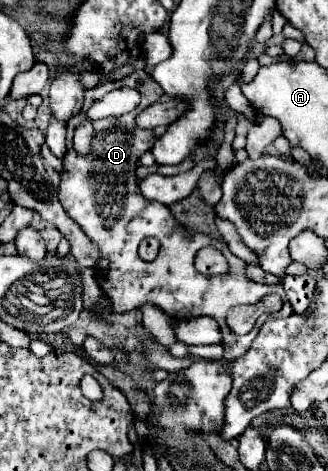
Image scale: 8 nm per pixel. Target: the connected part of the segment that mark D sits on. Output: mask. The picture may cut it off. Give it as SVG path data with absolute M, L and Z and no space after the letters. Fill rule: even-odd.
M137 70L129 78L117 84L101 84L95 90L97 92L109 92L111 88L121 88L121 86L131 86L141 92L141 104L123 114L123 116L111 116L103 120L93 120L95 136L91 140L91 148L87 156L79 156L73 148L73 132L77 126L87 122L85 110L91 106L91 98L95 96L93 90L87 90L85 94L85 104L73 120L67 120L67 152L63 156L63 174L61 174L61 184L59 184L59 200L71 220L75 220L81 230L97 244L101 250L103 258L99 262L99 268L95 272L95 278L103 290L105 296L109 296L113 310L115 312L127 312L133 308L139 308L147 302L159 306L169 318L173 320L191 320L199 316L209 316L219 324L219 330L223 334L221 344L225 348L223 358L227 362L233 362L241 354L245 354L257 336L259 328L263 322L257 322L253 332L247 336L235 336L227 324L225 324L225 314L233 306L239 304L257 304L265 294L269 292L279 292L283 294L283 286L263 286L255 284L245 276L245 262L233 256L223 240L215 240L207 234L189 234L181 236L183 228L181 224L173 218L171 210L159 202L147 202L141 196L135 170L139 164L139 156L147 150L151 150L155 142L155 132L137 128L135 118L141 110L145 110L149 104L155 104L165 92L163 88L145 72ZM107 196L117 196L115 210L107 208ZM155 236L161 242L159 254L153 262L143 262L137 254L137 246L143 238ZM203 246L215 246L219 252L229 262L231 272L221 274L221 276L203 276L201 272L195 270L193 266L193 256L199 248Z

